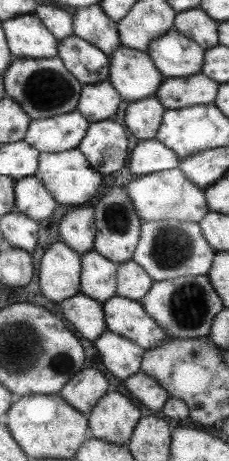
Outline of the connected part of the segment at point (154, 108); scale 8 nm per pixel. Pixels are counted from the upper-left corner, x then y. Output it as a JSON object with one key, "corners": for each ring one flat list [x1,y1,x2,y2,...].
{"corners":[[147,96,135,103,129,102,124,113,125,127,138,141,154,139,164,110,161,102,155,97]]}

